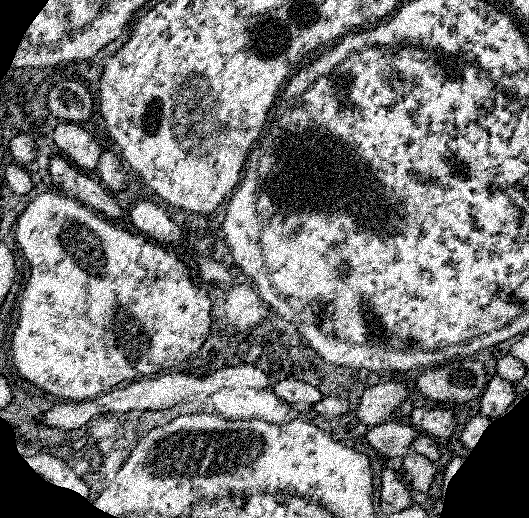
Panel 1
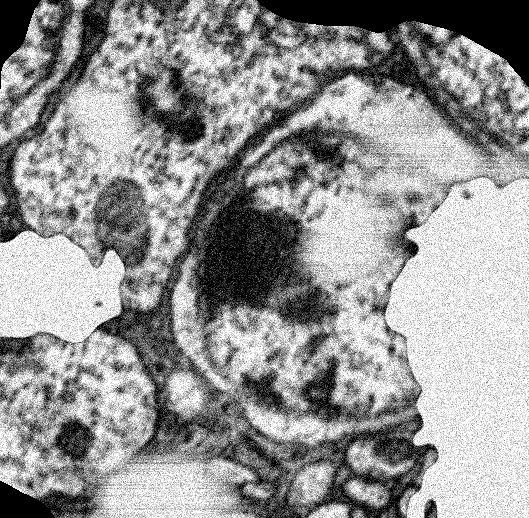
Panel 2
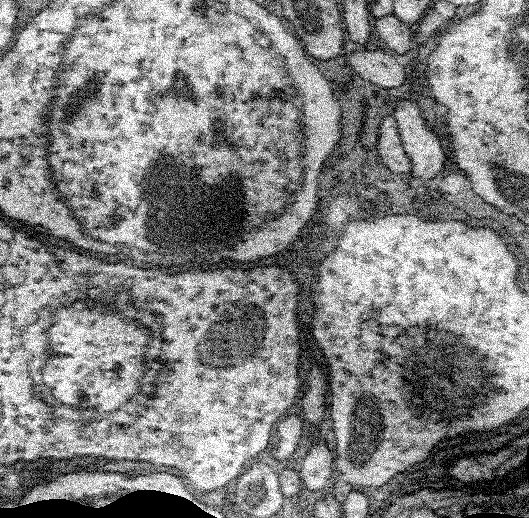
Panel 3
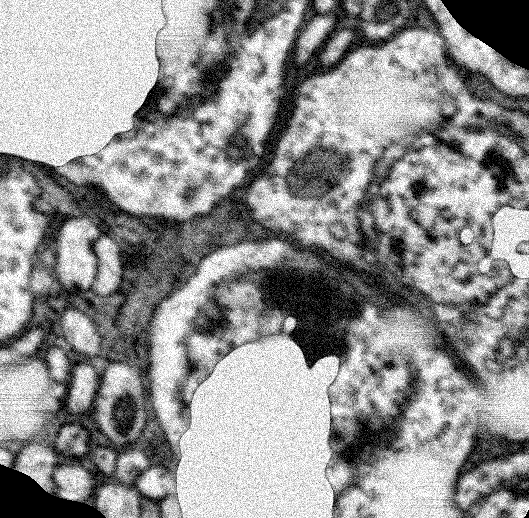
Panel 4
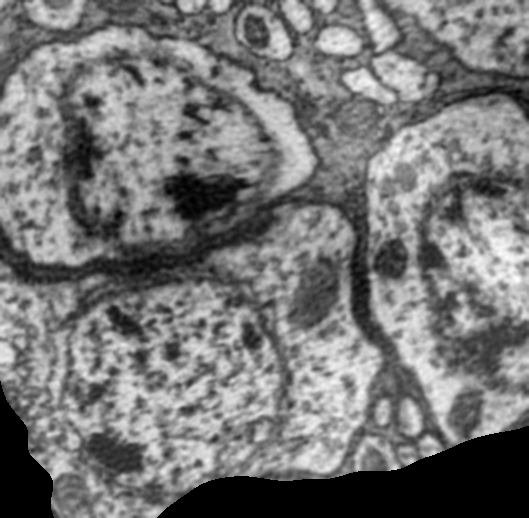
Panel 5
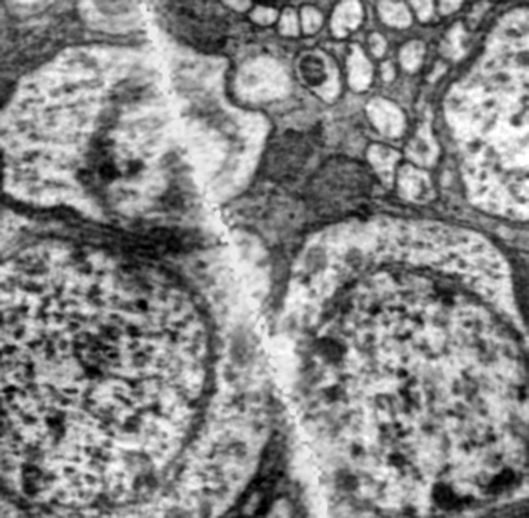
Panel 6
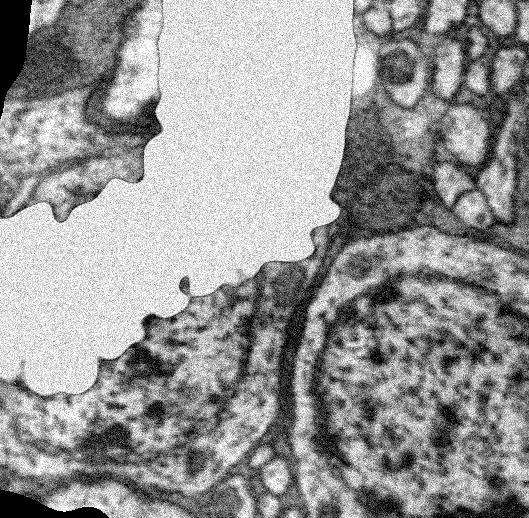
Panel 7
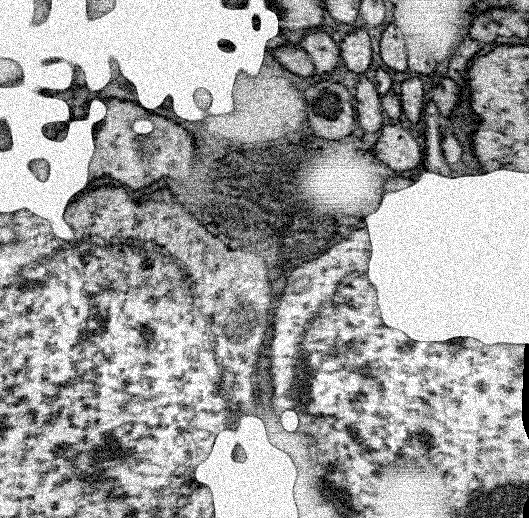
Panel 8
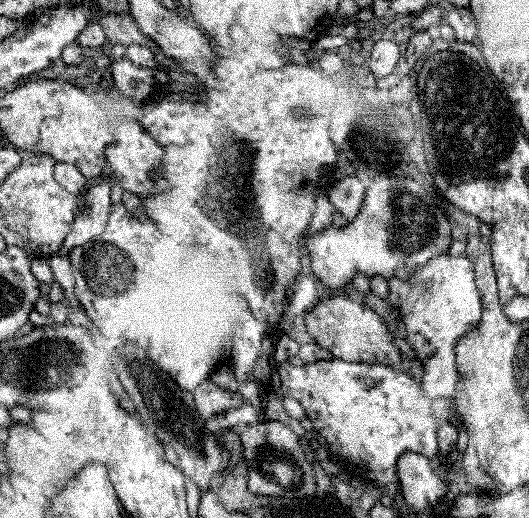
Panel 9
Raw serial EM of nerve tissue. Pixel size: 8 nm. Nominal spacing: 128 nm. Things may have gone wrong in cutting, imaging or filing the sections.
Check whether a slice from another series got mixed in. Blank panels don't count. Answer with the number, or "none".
9

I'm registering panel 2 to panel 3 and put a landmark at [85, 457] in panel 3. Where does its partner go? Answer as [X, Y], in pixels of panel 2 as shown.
[87, 52]

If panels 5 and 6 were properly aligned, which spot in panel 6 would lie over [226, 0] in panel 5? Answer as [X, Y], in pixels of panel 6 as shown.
[289, 18]

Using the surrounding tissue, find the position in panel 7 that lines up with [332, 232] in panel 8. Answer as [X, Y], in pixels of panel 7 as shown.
[389, 214]

